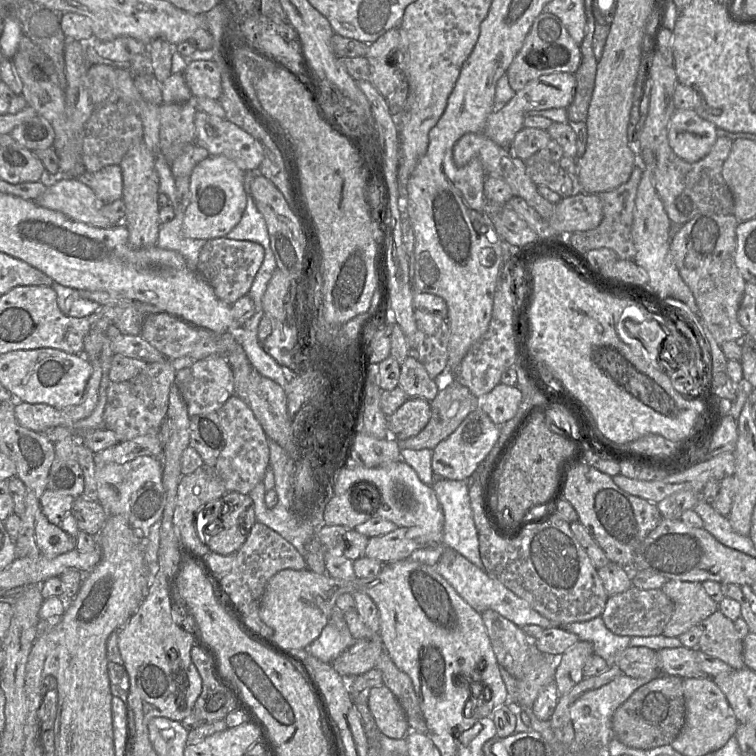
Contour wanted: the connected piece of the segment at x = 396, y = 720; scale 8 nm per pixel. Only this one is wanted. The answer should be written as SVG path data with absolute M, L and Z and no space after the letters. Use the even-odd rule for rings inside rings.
M388 687L371 688L368 707L378 730L385 736L403 739L410 730L404 710Z

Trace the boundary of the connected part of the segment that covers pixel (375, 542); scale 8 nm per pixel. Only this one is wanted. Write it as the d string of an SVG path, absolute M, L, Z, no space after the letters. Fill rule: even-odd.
M397 528L388 534L369 538L364 556L383 564L408 559L412 552L422 547L417 539L408 537L406 531L406 528Z

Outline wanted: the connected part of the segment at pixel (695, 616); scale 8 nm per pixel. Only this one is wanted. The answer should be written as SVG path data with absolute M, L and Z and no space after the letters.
M668 580L661 590L673 601L674 612L663 630L666 637L679 637L719 610L702 583Z

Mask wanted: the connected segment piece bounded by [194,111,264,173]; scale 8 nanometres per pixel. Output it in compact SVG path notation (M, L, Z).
M197 111L194 117L197 145L205 148L210 155L221 155L234 161L245 173L258 169L263 158L262 145L250 134L227 119L220 119L205 112Z

